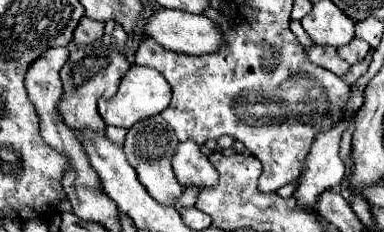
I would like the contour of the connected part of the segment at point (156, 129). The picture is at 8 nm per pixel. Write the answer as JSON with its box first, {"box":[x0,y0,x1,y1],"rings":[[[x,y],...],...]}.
{"box":[124,114,182,206],"rings":[[[160,114],[156,118],[146,118],[144,122],[138,122],[136,126],[132,126],[132,130],[128,130],[126,142],[124,142],[126,158],[128,158],[130,166],[134,166],[138,180],[144,184],[148,194],[154,200],[162,202],[164,206],[172,206],[174,198],[178,198],[182,194],[182,186],[176,182],[172,164],[170,164],[170,158],[172,158],[172,152],[176,146],[178,146],[178,138]]]}

